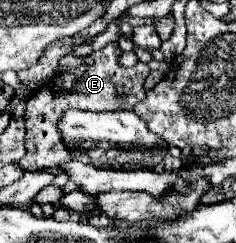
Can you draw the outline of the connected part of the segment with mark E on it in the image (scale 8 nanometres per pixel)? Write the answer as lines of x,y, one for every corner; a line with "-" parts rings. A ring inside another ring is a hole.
109,43
101,51
93,51
91,55
83,57
81,65
67,73
57,73
53,79
49,79
45,85
41,85
33,95
27,99
25,105
25,123
27,123
27,155
19,161
19,165
27,171
37,171
45,167
59,167
67,161
71,161
71,149
63,145
63,137
59,137
59,117
63,117
63,111
67,109
91,109
91,111
117,111
117,109
133,109
137,101
145,97
145,79
149,75
149,65
143,61
137,61
133,67
121,65
123,51
117,43
-
117,93
129,93
125,105
121,105
115,95

